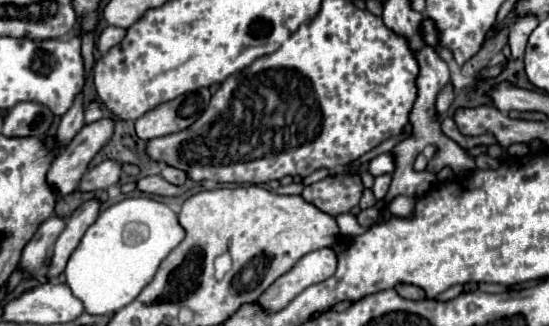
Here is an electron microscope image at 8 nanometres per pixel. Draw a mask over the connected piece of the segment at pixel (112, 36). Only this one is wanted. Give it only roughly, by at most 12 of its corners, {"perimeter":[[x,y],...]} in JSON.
{"perimeter":[[120,27],[102,29],[96,39],[98,51],[106,53],[122,41]]}

